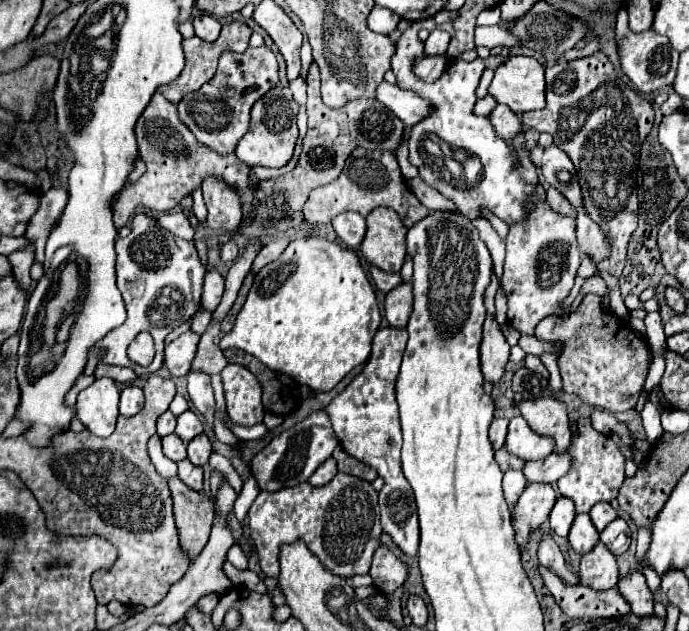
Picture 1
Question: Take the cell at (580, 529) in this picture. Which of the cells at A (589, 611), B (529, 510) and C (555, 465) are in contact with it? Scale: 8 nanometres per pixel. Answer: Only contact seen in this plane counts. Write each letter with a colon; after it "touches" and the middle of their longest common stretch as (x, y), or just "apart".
A: apart
B: apart
C: apart

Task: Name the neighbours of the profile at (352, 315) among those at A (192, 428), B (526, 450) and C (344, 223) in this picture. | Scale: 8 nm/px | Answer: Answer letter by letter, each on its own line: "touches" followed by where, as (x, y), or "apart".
A: apart
B: apart
C: touches (346, 245)

